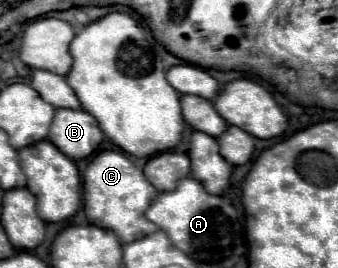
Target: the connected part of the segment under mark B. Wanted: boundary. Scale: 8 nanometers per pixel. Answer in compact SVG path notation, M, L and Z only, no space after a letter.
M56 110L48 140L60 148L68 158L82 160L88 158L102 142L104 134L100 132L92 114L84 110Z

